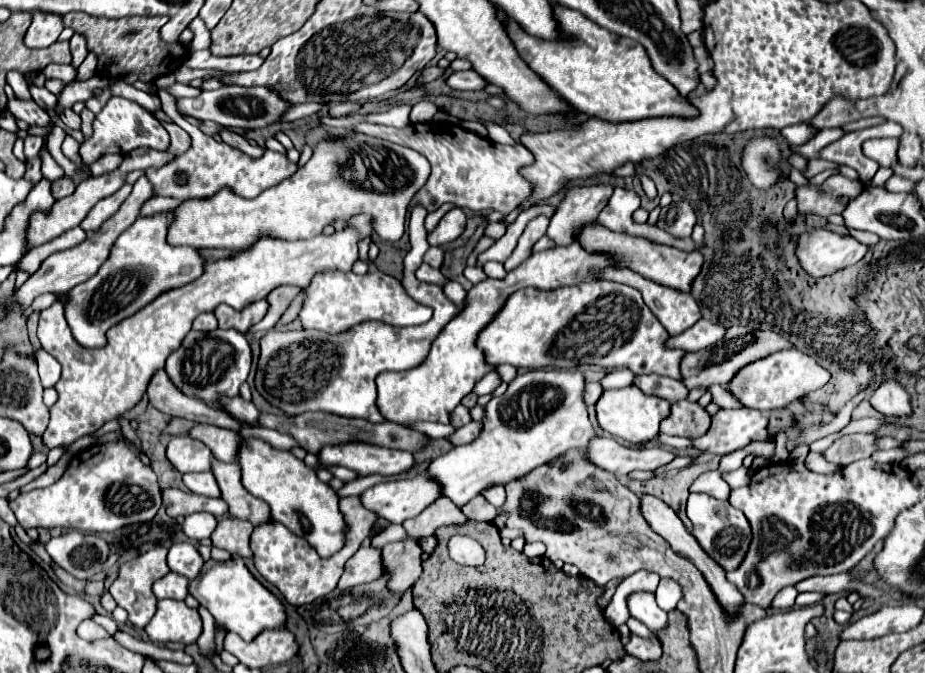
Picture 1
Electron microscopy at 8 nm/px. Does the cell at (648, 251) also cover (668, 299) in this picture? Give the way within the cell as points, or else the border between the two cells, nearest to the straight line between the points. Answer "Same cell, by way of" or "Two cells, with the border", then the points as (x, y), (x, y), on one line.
Two cells, with the border (624, 267), (638, 272), (647, 280), (652, 280), (661, 286), (668, 286), (669, 288), (679, 290), (679, 292), (690, 293)

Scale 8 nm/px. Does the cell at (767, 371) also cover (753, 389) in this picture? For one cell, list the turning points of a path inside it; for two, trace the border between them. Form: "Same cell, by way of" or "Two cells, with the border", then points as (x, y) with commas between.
Same cell, by way of (760, 379)

